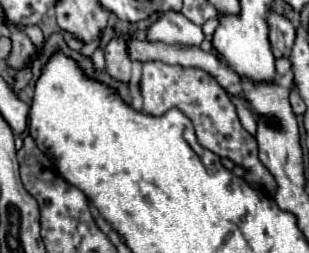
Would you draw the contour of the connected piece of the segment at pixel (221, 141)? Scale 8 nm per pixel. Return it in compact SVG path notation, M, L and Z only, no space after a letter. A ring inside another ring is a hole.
M161 61L143 63L141 77L141 95L143 95L143 111L149 115L163 115L171 107L183 111L195 125L197 139L203 147L213 151L219 157L229 157L235 165L247 169L245 179L265 195L275 195L275 179L257 159L257 141L249 135L235 113L233 103L229 101L225 89L205 71L201 69L183 69L179 65L167 65Z

